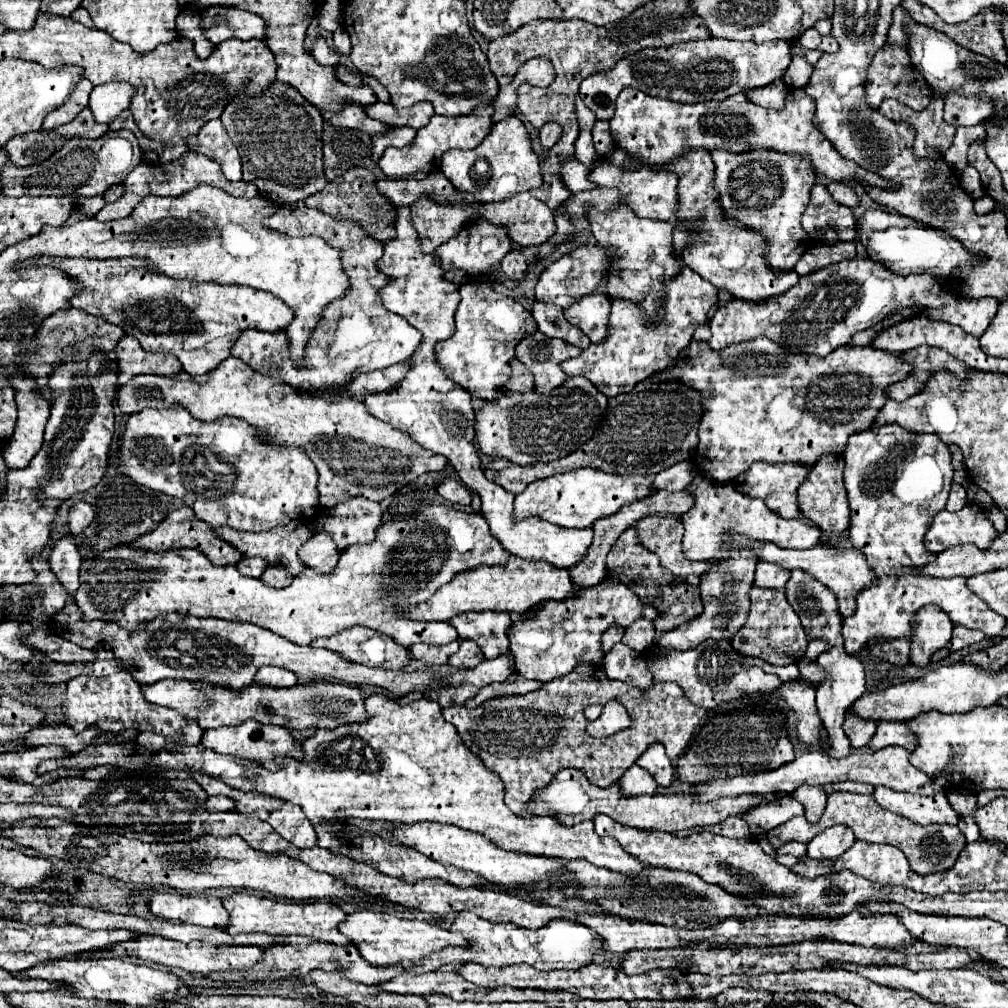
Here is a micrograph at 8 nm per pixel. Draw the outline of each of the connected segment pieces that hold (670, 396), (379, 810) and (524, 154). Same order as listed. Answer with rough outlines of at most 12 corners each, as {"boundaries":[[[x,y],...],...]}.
{"boundaries":[[[639,382],[609,398],[607,422],[547,464],[493,460],[511,494],[577,468],[657,472],[697,448],[701,394]],[[365,700],[269,772],[161,752],[313,822],[437,822],[499,848],[645,868],[587,820],[519,818],[441,706]],[[509,116],[441,172],[479,204],[543,184],[525,124]]]}

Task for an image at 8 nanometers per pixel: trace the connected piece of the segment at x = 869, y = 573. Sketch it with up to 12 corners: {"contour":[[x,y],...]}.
{"contour":[[727,536],[751,546],[759,560],[801,568],[837,594],[839,612],[855,612],[857,594],[877,578],[855,548],[785,550]]}

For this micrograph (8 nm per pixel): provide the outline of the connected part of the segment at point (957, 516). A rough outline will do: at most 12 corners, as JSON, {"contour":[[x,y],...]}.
{"contour":[[977,504],[939,512],[925,548],[957,544],[989,548],[997,530]]}

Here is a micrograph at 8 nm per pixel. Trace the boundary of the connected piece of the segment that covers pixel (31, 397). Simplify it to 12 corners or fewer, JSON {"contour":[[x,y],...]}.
{"contour":[[23,372],[11,376],[19,418],[7,468],[27,468],[43,444],[51,404]]}

